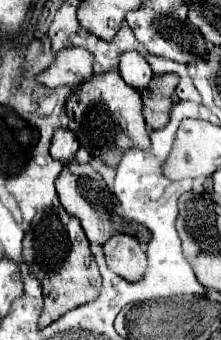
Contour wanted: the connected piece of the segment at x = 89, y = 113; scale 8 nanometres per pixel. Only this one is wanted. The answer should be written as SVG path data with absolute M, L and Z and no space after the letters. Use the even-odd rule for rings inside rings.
M118 70L94 74L92 80L80 84L80 88L72 90L66 100L66 114L70 118L68 128L78 134L80 146L86 146L92 156L98 156L110 166L120 162L120 156L130 146L148 150L150 138L148 128L142 116L142 100L140 92L128 84L124 84ZM108 120L108 122L104 122Z

